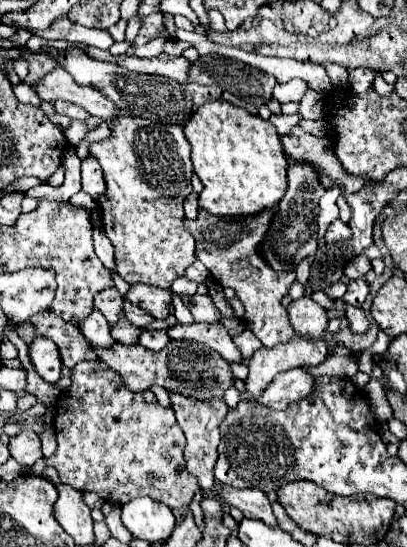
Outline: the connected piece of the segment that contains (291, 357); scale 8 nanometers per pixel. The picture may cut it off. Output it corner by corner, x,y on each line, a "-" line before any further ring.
297,335
289,343
277,345
277,347
261,347
253,353
253,357
247,361
249,375
245,379
247,393
257,399
263,395
271,379
275,379
277,373
301,367
301,365
319,365
327,359
327,343
323,339
307,339

